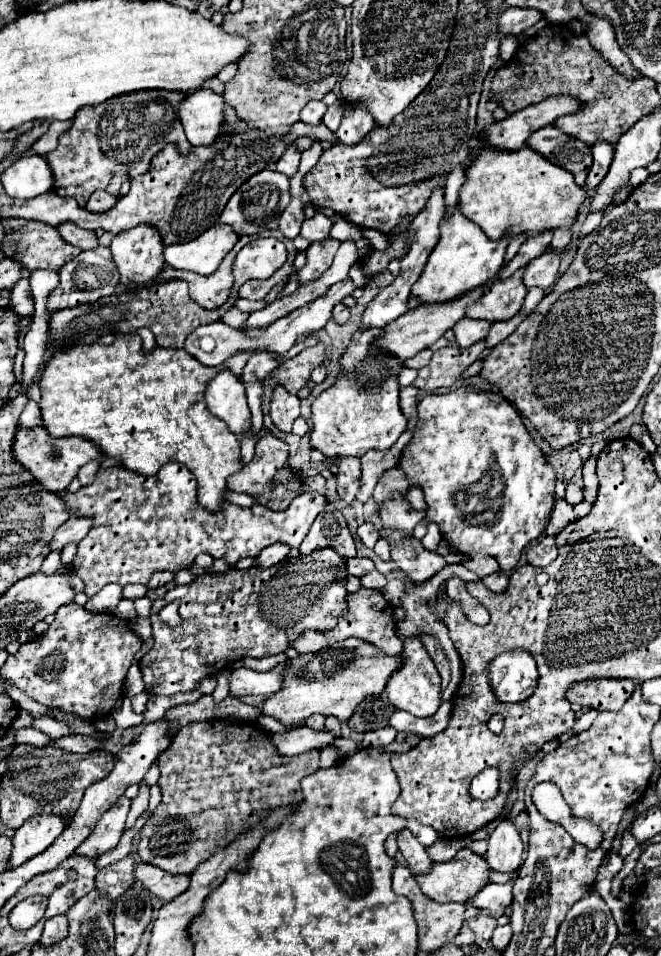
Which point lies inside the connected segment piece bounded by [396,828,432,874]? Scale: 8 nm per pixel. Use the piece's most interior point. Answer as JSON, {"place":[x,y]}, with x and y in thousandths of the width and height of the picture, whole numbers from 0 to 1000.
{"place":[626,892]}

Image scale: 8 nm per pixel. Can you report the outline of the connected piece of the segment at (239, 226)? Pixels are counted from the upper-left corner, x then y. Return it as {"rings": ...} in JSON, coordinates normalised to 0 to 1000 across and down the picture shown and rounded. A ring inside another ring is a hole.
{"rings":[[[396,178],[384,182],[369,195],[357,199],[357,203],[345,209],[333,232],[354,236],[360,245],[390,245],[399,238],[415,241],[421,238],[421,228],[430,222],[430,218],[439,213],[439,188],[436,184],[418,180],[418,178]]]}

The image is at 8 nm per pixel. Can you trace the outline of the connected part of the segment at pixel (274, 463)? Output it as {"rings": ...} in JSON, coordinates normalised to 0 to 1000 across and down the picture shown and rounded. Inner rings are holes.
{"rings":[[[396,454],[390,464],[387,464],[387,475],[381,479],[378,485],[372,485],[363,494],[351,496],[351,502],[345,502],[345,508],[351,510],[351,515],[372,515],[372,517],[381,517],[387,519],[387,523],[393,527],[402,527],[415,533],[430,533],[439,523],[445,519],[451,519],[451,513],[454,513],[454,504],[451,502],[442,502],[439,506],[424,506],[418,510],[411,510],[411,500],[421,492],[433,490],[436,487],[436,464],[411,454]]]}

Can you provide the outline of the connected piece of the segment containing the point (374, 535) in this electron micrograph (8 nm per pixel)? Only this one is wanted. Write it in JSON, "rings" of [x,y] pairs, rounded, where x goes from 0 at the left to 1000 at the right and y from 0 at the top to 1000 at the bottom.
{"rings":[[[551,546],[551,548],[545,548],[545,550],[542,550],[542,563],[551,567],[551,571],[554,571],[554,573],[566,573],[569,565],[575,563],[575,556],[569,554],[569,550],[566,550],[566,548]]]}

